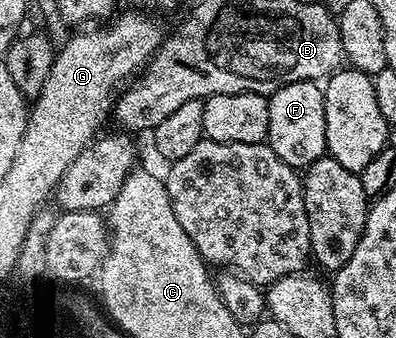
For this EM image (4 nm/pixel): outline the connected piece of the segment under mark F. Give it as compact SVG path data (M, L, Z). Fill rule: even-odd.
M315 81L292 82L271 92L268 99L268 134L266 140L270 149L283 160L289 168L304 170L316 162L326 151L326 123L324 122L323 89Z

